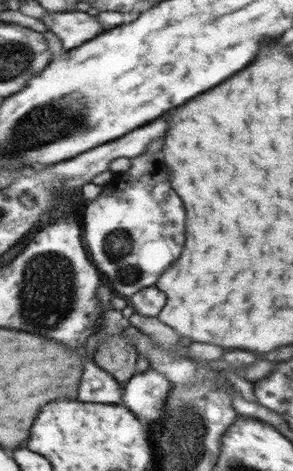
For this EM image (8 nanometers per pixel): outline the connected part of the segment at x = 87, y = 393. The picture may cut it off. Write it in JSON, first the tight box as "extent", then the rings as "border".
{"extent":[81,355,124,403],"border":[[[89,355],[83,364],[83,381],[81,381],[81,399],[87,403],[121,403],[121,389],[124,389],[107,371],[93,363]]]}

